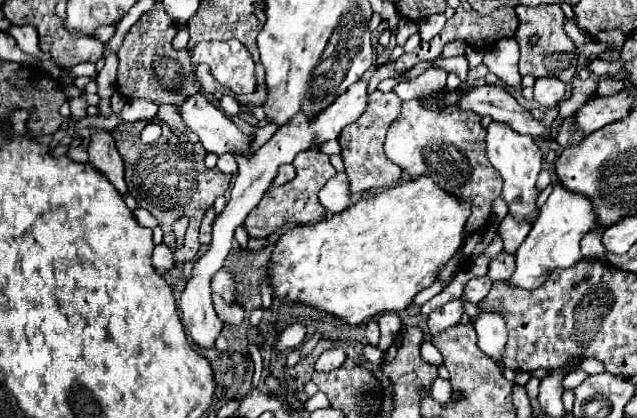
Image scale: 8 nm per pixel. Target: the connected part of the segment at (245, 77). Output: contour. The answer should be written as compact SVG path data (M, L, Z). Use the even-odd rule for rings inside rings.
M226 40L226 42L200 42L192 54L188 54L186 50L174 50L174 56L180 56L182 66L184 66L184 74L188 80L194 78L194 66L192 64L208 64L212 76L216 78L216 82L220 82L222 86L230 88L234 94L250 94L256 86L256 76L254 76L254 60L250 56L250 52L246 50L246 46L238 40Z

